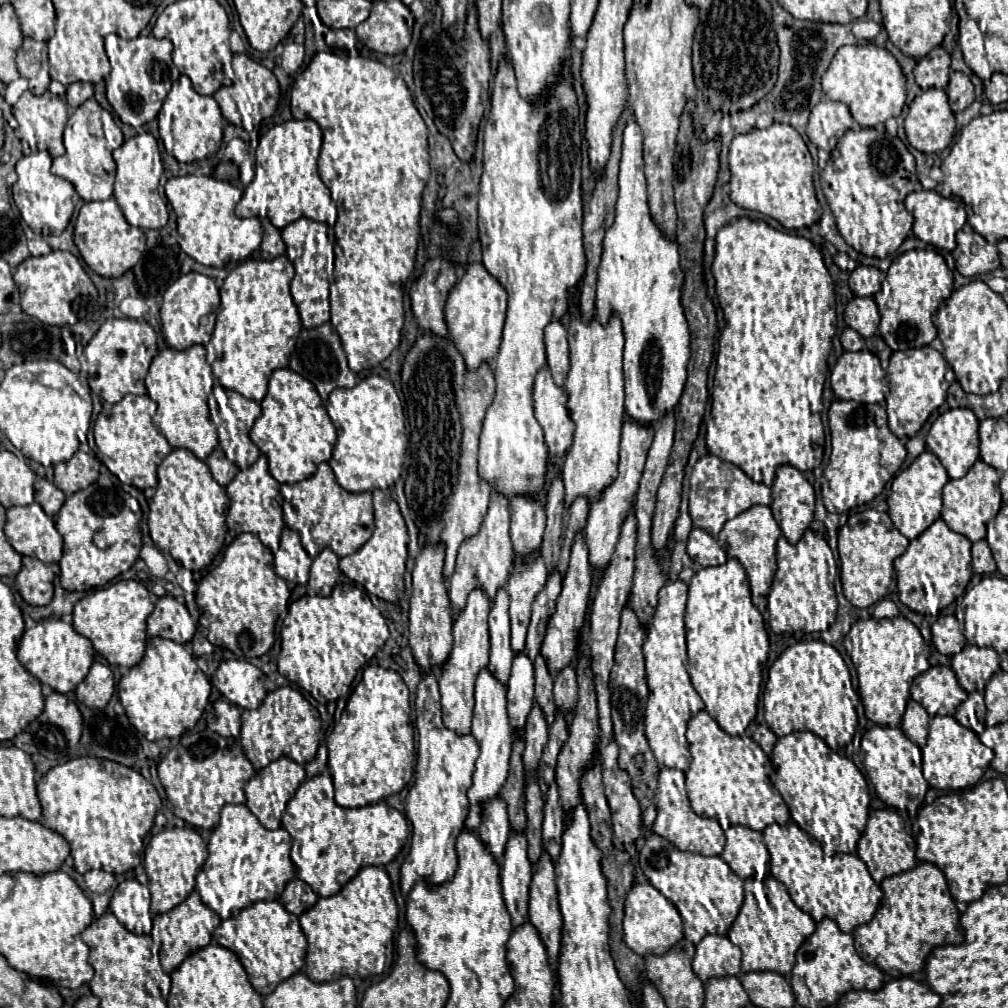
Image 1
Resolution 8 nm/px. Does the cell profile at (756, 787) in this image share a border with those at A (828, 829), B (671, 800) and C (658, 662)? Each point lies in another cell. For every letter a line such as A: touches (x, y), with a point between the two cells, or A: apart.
A: touches (779, 793)
B: touches (697, 813)
C: touches (686, 737)

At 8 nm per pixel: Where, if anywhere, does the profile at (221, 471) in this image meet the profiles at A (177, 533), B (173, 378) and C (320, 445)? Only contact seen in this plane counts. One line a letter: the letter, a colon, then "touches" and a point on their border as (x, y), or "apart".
A: touches (212, 475)
B: touches (211, 451)
C: apart

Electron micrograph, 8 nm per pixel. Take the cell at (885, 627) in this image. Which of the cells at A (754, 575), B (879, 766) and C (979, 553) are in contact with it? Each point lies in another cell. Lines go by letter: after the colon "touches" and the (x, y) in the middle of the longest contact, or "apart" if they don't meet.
A: apart
B: touches (887, 726)
C: apart

